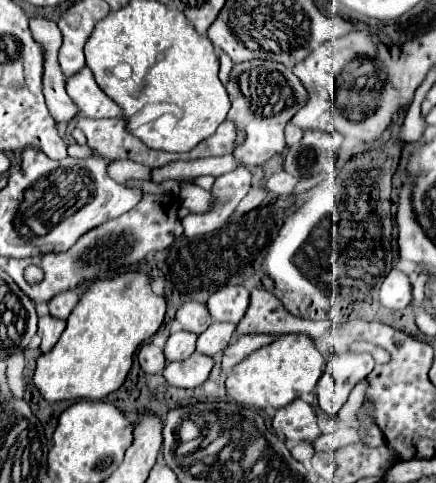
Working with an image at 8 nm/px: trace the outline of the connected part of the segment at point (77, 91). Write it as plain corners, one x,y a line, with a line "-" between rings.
84,66
78,74
66,80
66,92
78,106
80,114
88,118
116,118
122,114
120,106
112,102
96,84
90,68

